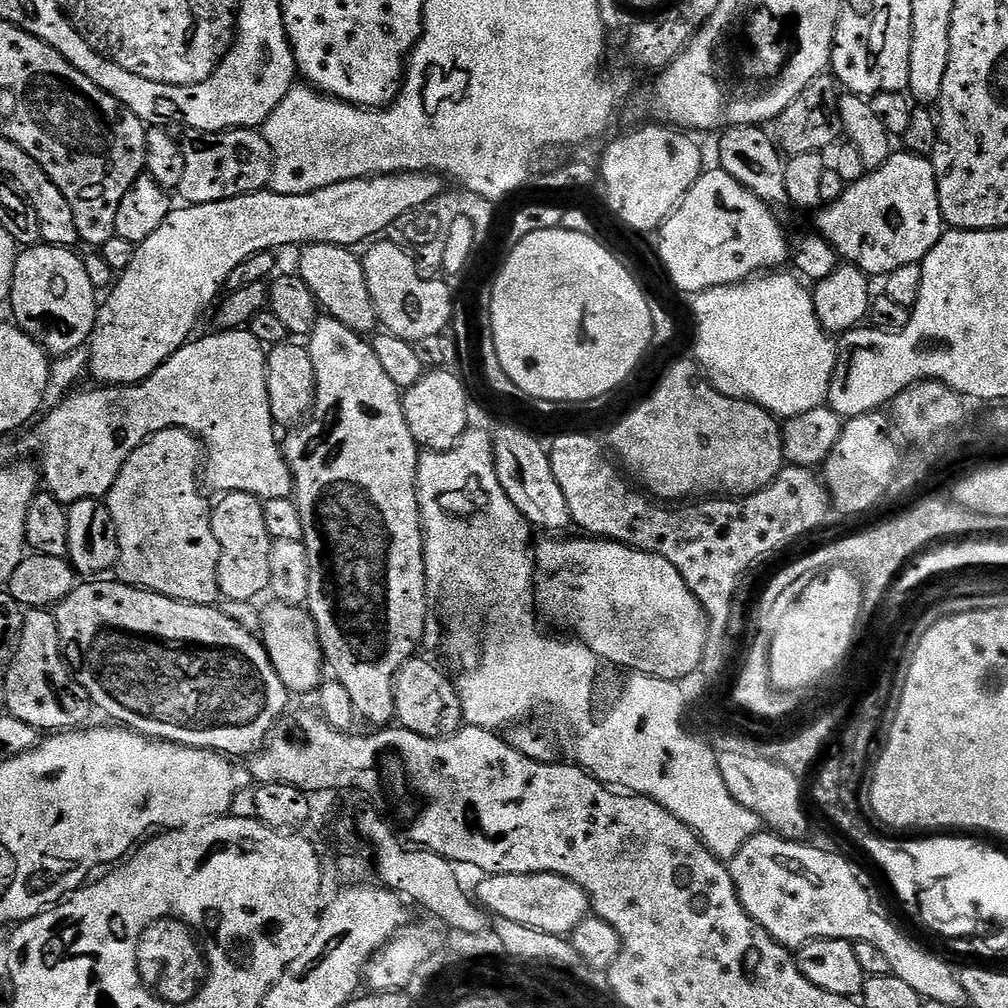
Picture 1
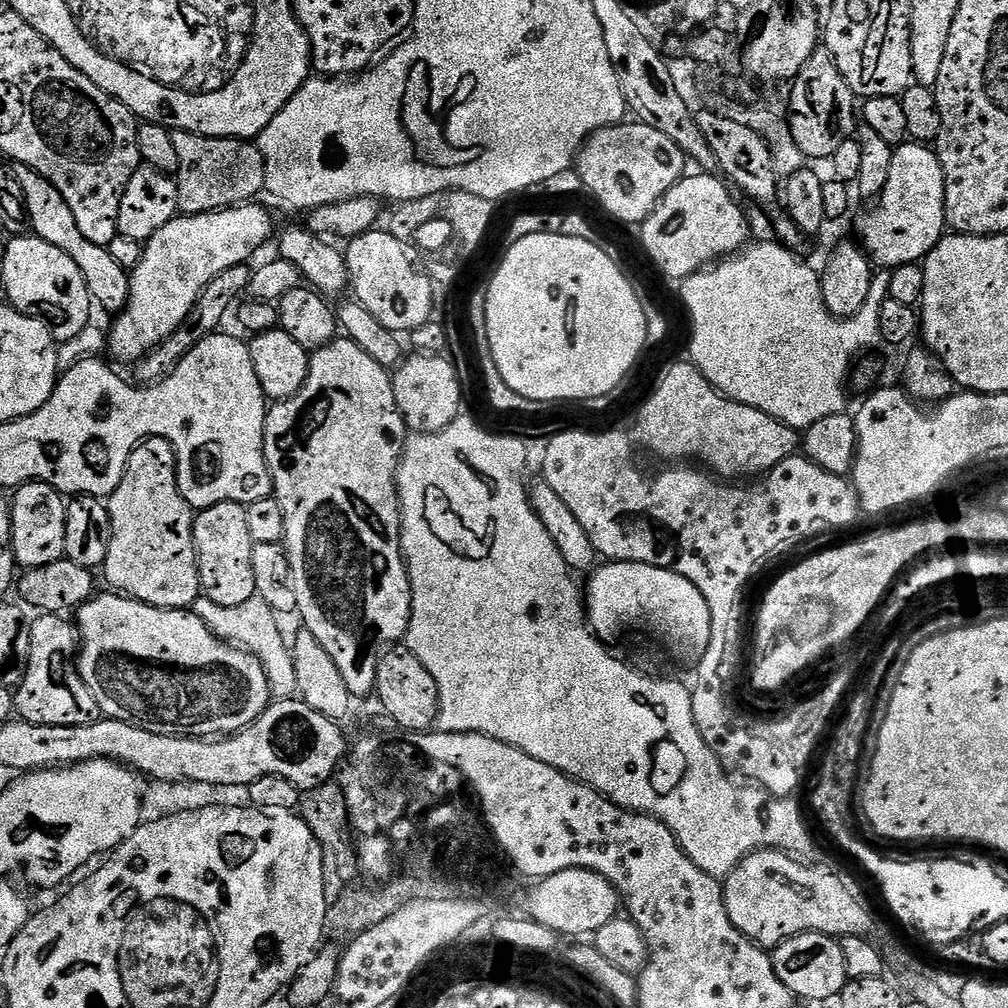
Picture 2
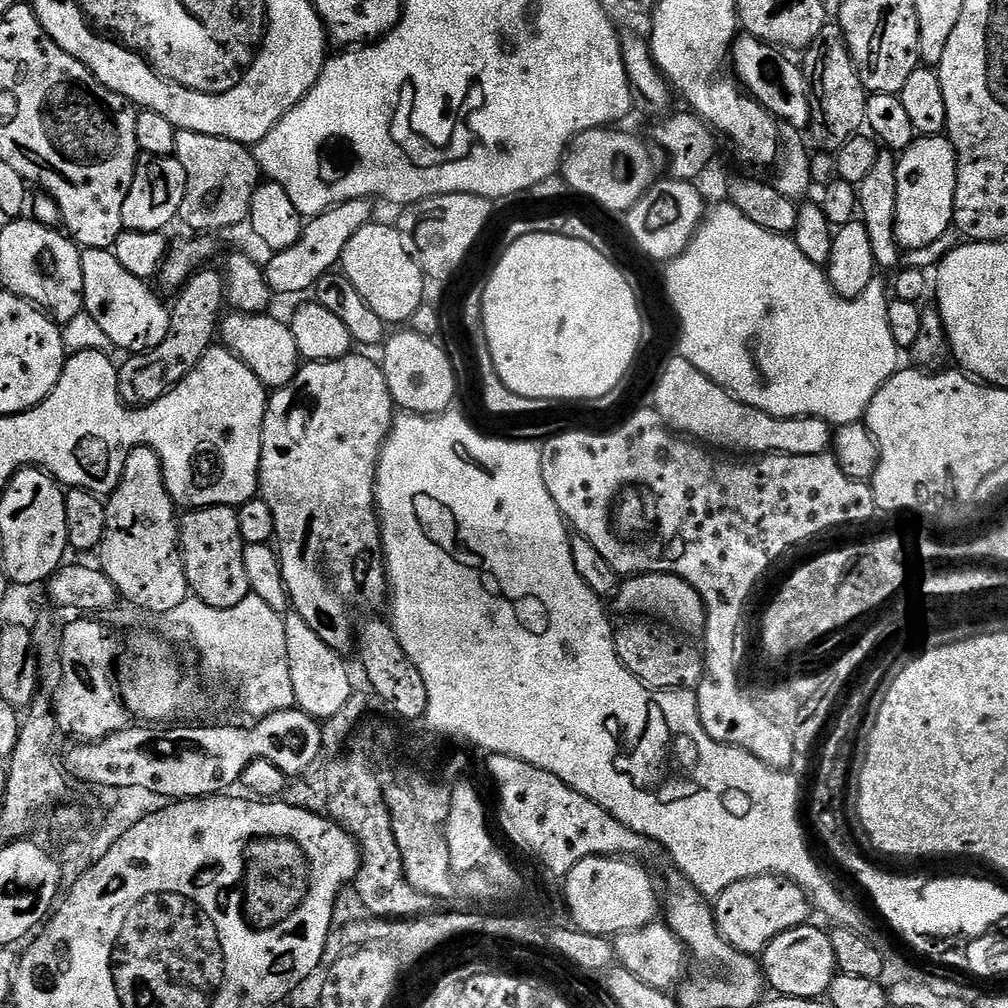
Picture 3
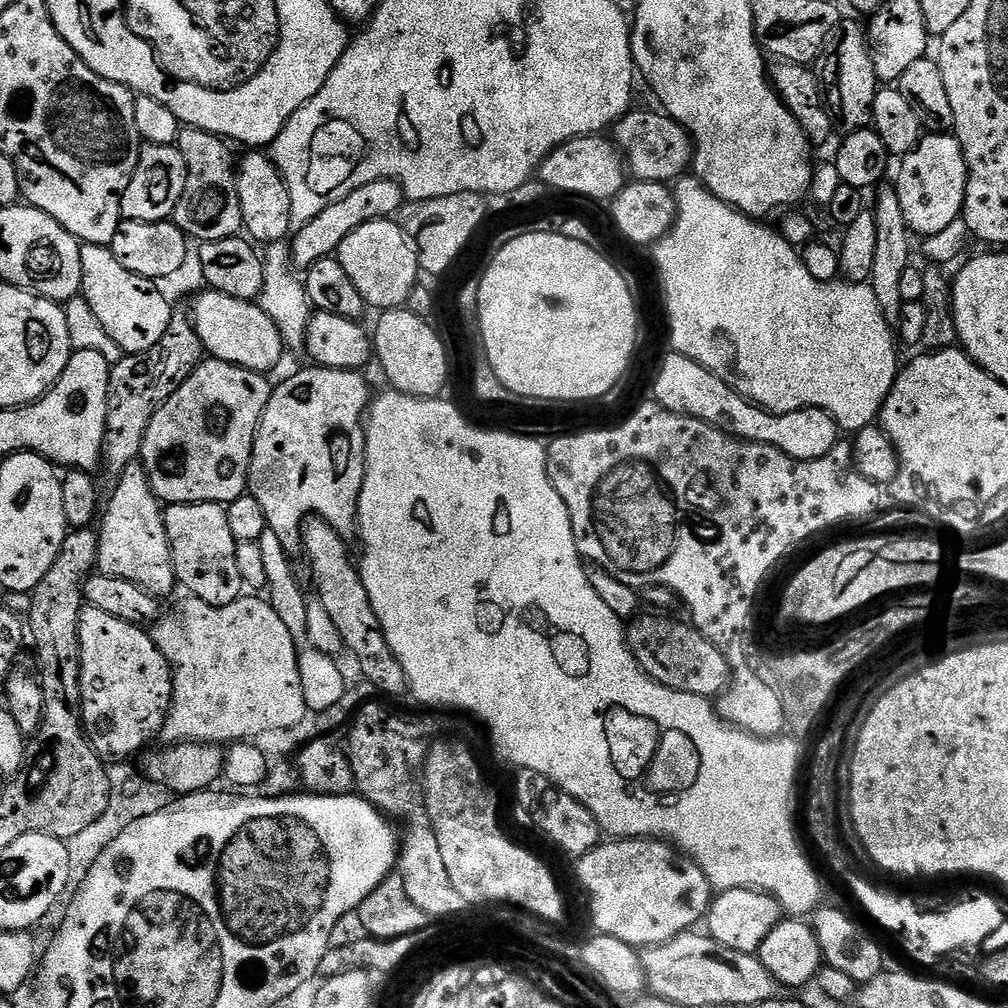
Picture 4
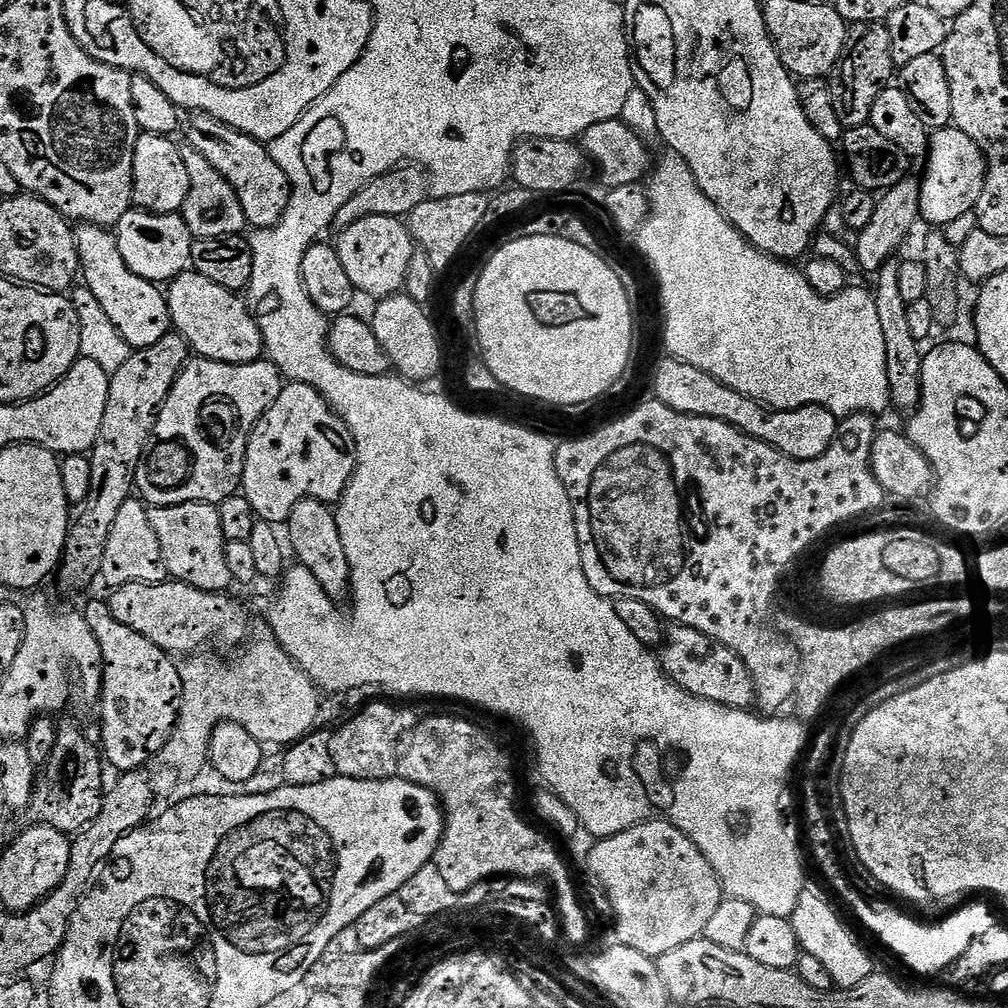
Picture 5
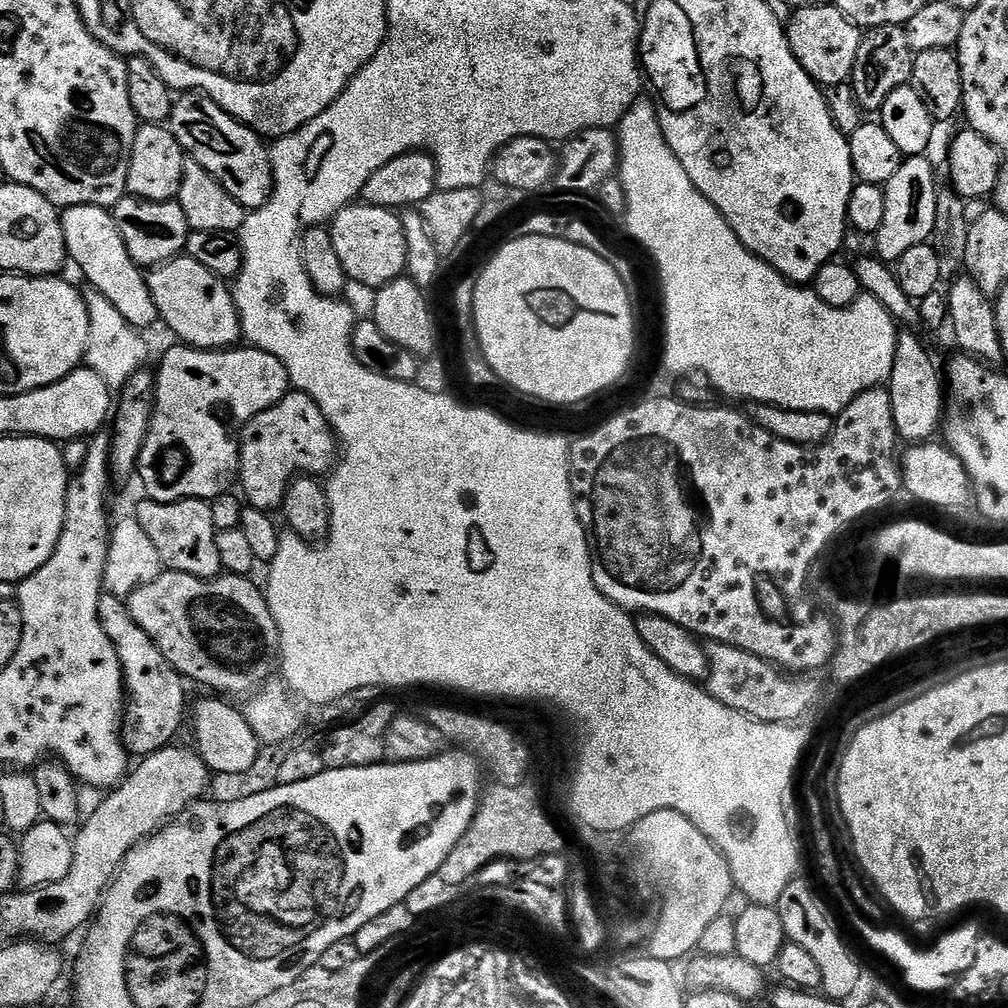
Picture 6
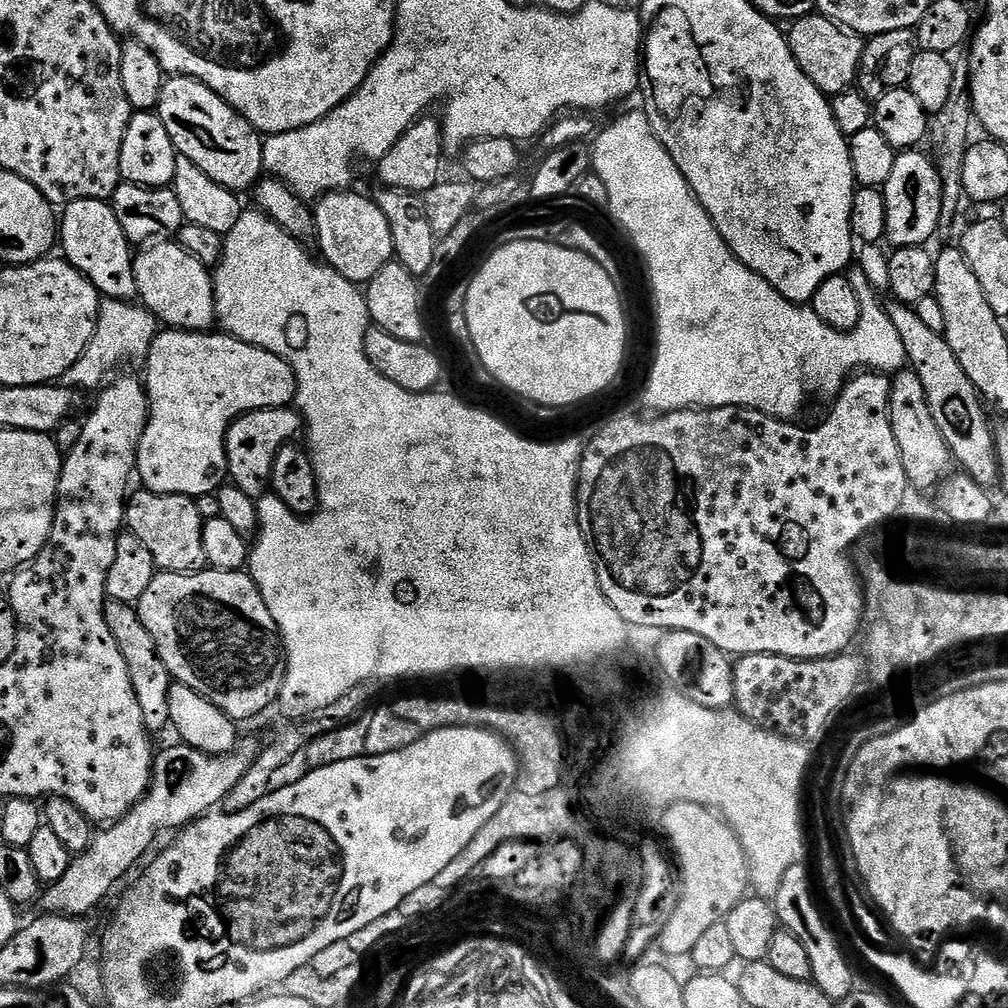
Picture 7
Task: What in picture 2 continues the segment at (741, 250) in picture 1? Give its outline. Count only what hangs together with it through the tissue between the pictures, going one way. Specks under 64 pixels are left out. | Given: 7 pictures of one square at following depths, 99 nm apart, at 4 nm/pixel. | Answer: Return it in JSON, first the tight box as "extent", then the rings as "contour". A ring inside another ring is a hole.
{"extent":[645,175,749,276],"contour":[[[685,175],[660,199],[663,207],[645,229],[645,239],[653,256],[676,276],[692,271],[701,261],[719,262],[749,243],[748,216],[732,197],[733,189],[719,175],[695,175]]]}

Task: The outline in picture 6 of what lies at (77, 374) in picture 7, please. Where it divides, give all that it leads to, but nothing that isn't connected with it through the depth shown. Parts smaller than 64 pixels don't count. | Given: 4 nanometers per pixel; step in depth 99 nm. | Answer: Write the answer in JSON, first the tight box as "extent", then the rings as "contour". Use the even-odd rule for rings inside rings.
{"extent":[82,286,148,390],"contour":[[[88,286],[82,293],[89,318],[88,345],[84,351],[83,363],[94,370],[94,374],[98,374],[98,378],[102,378],[109,389],[120,390],[137,369],[143,369],[148,364],[148,348],[140,337],[143,335],[129,326],[122,314],[118,314],[118,310],[114,310],[114,306],[110,306],[110,302],[98,294],[98,290]]]}

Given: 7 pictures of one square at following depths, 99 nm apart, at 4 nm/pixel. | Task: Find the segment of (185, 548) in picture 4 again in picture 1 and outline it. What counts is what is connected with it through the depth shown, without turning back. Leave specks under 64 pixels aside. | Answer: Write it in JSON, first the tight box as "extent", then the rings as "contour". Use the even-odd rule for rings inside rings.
{"extent":[212,492,274,601],"contour":[[[226,492],[219,499],[212,508],[212,529],[220,547],[220,595],[225,601],[255,601],[255,596],[269,591],[270,550],[274,543],[266,530],[266,518],[262,518],[263,503],[260,497],[245,492]]]}

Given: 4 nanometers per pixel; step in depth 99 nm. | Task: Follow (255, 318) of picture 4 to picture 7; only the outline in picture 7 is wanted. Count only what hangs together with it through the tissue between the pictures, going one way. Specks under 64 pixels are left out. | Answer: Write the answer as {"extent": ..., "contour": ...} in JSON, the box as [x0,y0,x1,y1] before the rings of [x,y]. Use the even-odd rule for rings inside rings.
{"extent":[132,242,217,332],"contour":[[[174,242],[153,244],[132,261],[136,294],[161,325],[181,332],[207,332],[217,323],[213,273],[198,258],[186,254]]]}

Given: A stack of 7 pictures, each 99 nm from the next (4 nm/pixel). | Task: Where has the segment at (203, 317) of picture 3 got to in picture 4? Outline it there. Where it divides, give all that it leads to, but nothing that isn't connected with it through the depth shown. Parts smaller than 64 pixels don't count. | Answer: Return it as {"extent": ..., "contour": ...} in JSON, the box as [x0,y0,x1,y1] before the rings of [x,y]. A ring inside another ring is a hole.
{"extent":[102,310,205,478],"contour":[[[176,310],[157,346],[152,346],[148,351],[129,353],[109,369],[106,406],[108,429],[104,431],[102,464],[105,469],[108,467],[112,478],[120,477],[126,466],[140,460],[146,430],[154,414],[205,359],[202,338],[198,338],[191,315],[187,311]]]}

